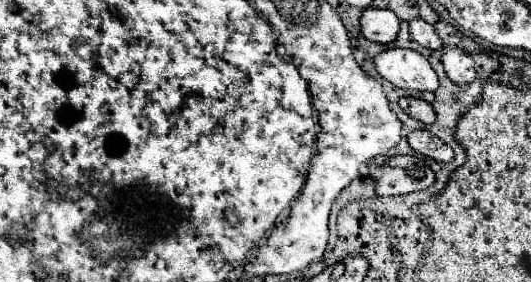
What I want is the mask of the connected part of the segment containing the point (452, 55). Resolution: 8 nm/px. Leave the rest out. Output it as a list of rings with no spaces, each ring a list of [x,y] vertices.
[[[457,47],[443,49],[443,65],[447,77],[457,83],[457,85],[467,85],[475,79],[475,69],[473,69],[473,59],[465,55],[465,51]]]

